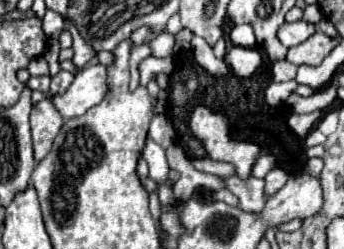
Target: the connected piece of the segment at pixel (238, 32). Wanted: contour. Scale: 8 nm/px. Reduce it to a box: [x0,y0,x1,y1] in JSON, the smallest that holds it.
[231,25,257,49]

